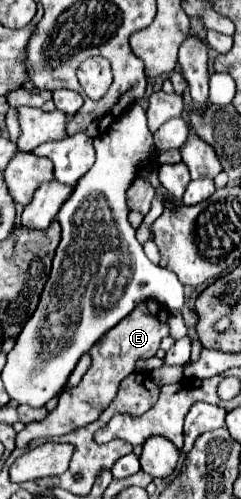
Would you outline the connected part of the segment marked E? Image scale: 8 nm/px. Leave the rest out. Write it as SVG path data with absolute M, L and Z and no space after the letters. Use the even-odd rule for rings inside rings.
M142 301L128 317L124 317L116 327L112 327L110 331L106 331L106 335L94 345L94 349L88 351L88 355L92 357L92 363L86 371L86 375L82 377L80 385L74 389L68 389L60 395L60 401L56 405L54 411L50 411L50 415L44 421L34 421L28 423L24 427L24 431L18 433L16 437L16 447L24 449L32 439L38 437L54 437L54 435L66 435L82 425L94 423L100 413L112 403L112 399L118 393L118 385L124 377L128 377L132 371L136 371L136 363L142 359L150 359L156 355L156 351L160 349L160 341L164 337L170 335L170 327L168 327L168 317L170 311L154 301ZM102 349L110 349L110 353L100 353Z

